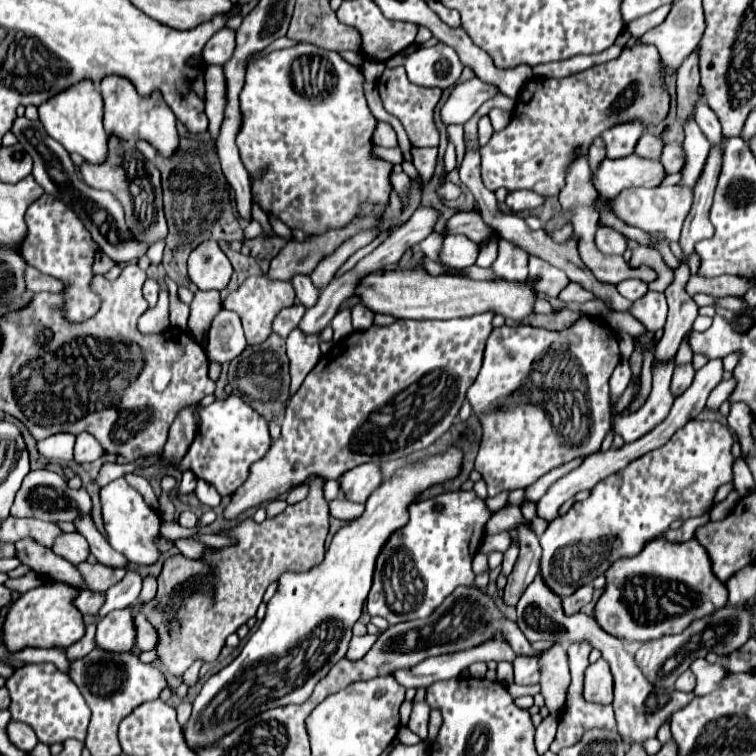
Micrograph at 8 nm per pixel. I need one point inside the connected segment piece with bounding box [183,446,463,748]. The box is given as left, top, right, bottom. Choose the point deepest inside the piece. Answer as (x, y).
(307, 629)

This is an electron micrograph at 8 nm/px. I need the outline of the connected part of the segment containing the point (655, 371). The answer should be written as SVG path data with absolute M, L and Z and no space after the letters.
M675 359L665 364L656 364L652 368L652 390L643 408L637 410L635 414L615 418L615 434L621 434L625 442L639 440L667 418L675 402L675 396L669 390L674 368Z

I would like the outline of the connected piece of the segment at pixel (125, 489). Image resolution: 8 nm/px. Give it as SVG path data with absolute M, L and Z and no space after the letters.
M117 478L101 488L101 504L103 504L103 520L109 544L117 552L125 554L131 564L153 566L161 556L161 550L157 548L161 514L151 506L147 506L143 496L133 496L133 488L127 484L125 478Z

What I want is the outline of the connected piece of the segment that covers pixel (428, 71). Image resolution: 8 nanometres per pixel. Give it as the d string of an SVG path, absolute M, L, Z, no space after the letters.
M437 44L431 48L419 48L405 60L405 70L411 82L417 86L437 86L441 90L457 84L463 64L457 52L447 44Z

